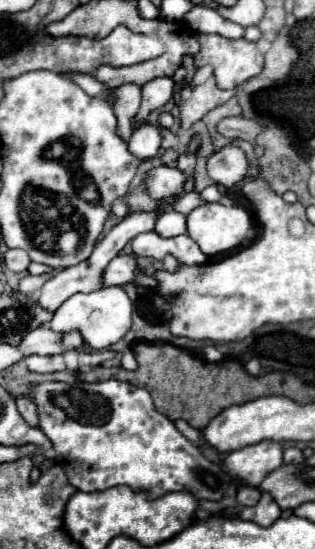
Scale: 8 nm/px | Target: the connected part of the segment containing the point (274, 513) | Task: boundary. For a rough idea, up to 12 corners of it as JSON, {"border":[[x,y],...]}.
{"border":[[268,492],[252,508],[242,508],[240,518],[270,526],[282,508]]}

